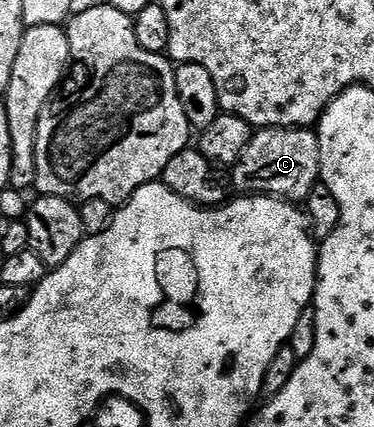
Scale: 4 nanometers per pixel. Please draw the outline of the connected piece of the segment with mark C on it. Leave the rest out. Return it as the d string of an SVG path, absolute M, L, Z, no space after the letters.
M269 127L252 134L245 153L233 168L236 192L305 201L319 178L319 136L311 129Z

